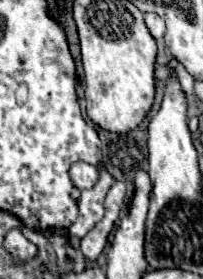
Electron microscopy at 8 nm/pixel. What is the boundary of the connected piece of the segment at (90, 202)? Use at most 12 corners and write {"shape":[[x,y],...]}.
{"shape":[[101,171],[93,189],[81,191],[79,217],[69,235],[85,237],[103,219],[103,201],[115,179]]}

